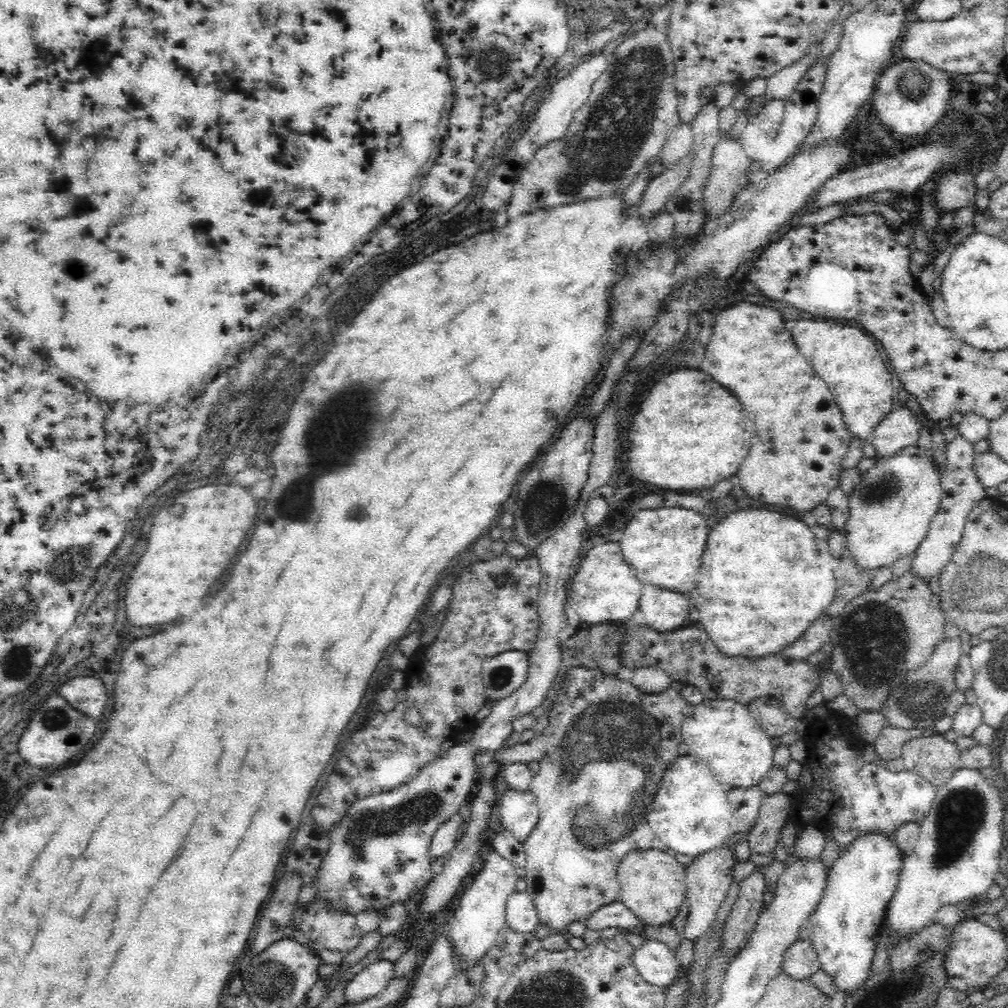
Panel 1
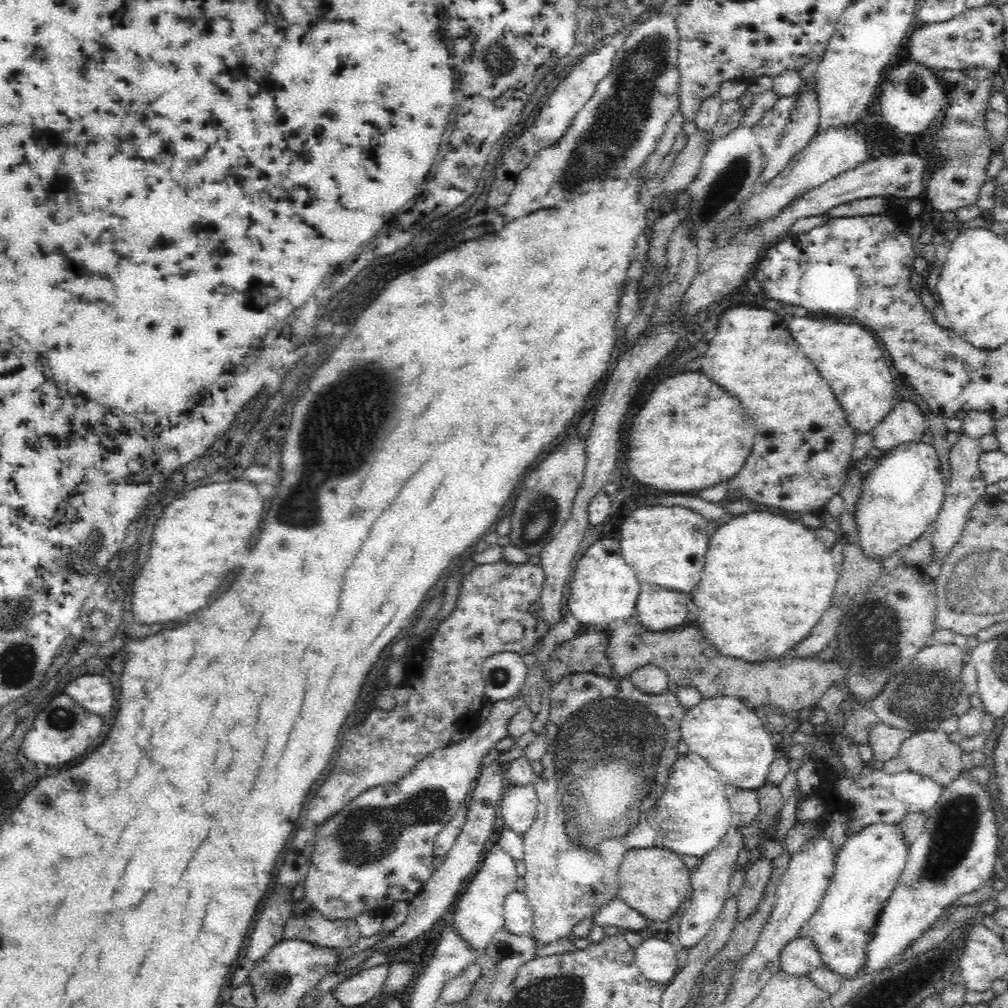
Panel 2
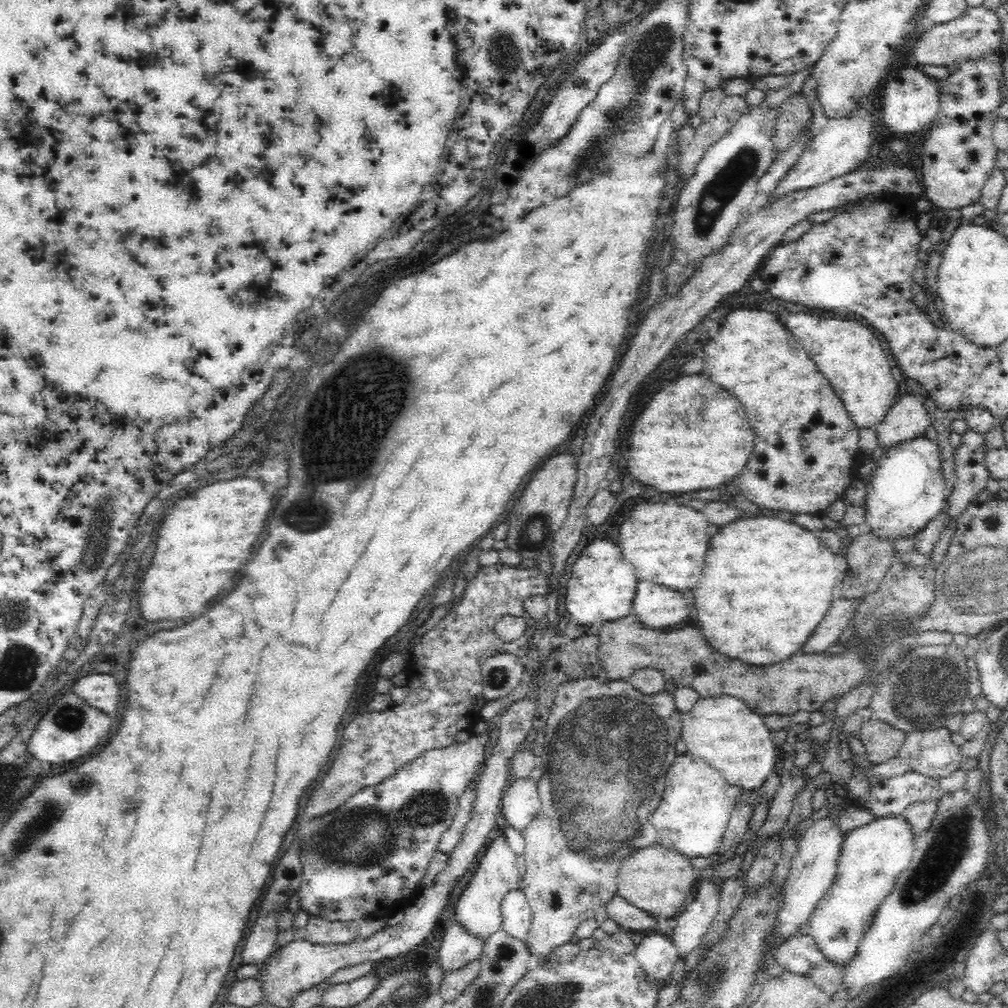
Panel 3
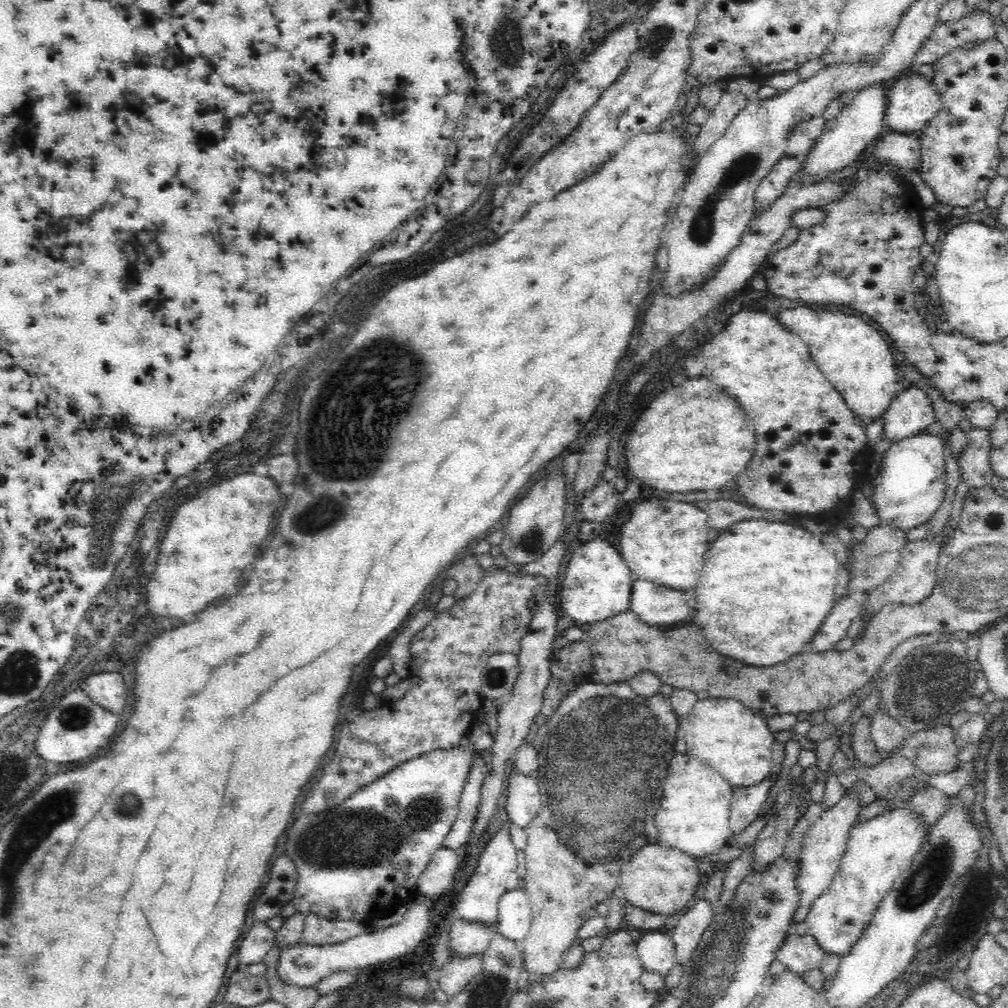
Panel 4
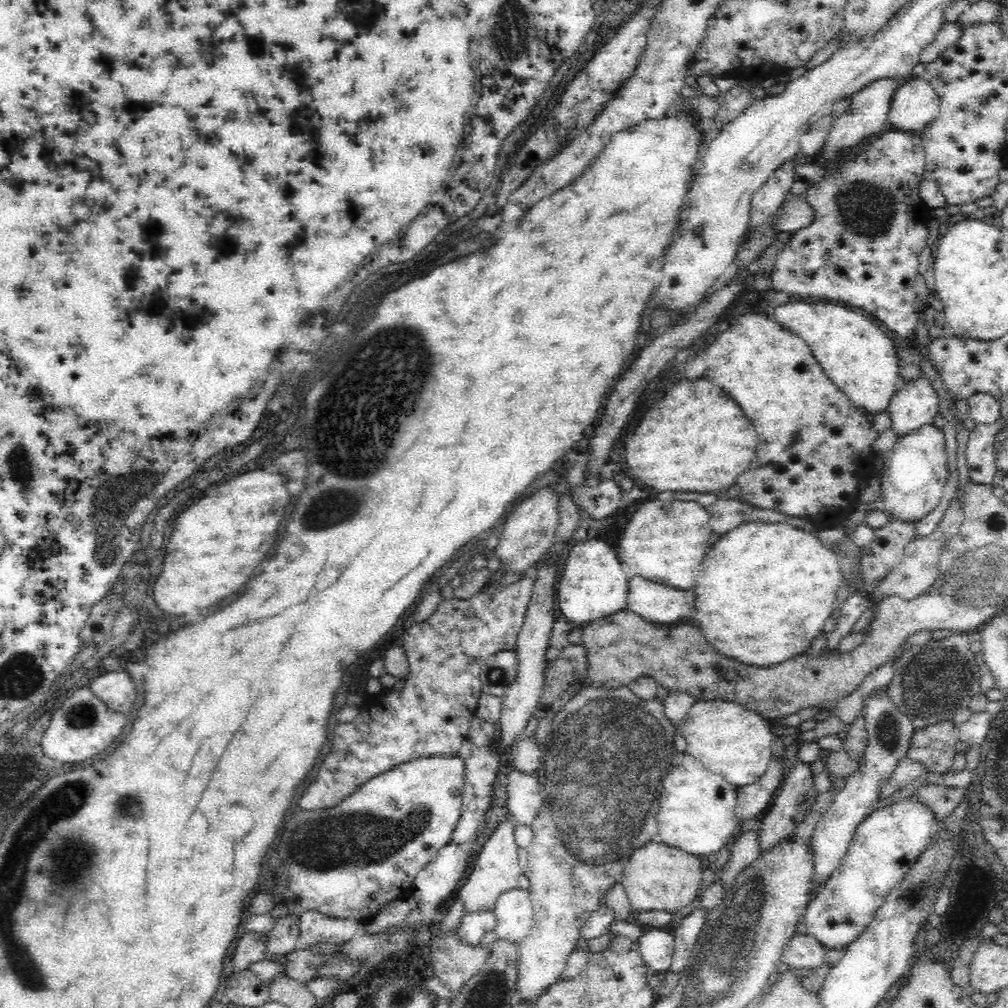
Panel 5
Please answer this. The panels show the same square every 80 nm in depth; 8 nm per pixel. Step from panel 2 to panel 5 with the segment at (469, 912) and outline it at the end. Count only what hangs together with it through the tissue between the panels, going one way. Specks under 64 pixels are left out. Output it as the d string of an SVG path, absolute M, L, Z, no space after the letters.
M507 814L506 819L496 826L496 830L490 834L488 841L478 852L473 864L473 871L466 884L459 890L459 899L464 905L464 912L494 910L498 895L518 887L519 877L522 874L518 862L518 848L514 834L512 814Z

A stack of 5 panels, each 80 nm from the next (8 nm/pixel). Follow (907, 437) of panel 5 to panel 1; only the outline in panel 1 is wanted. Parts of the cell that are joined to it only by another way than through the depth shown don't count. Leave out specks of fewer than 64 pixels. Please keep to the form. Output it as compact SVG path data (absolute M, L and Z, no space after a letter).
M917 444L901 448L892 456L880 458L873 467L861 472L860 482L855 486L854 492L848 496L848 520L842 529L847 542L844 550L854 555L858 567L878 570L884 566L893 566L904 556L912 556L916 553L928 532L930 522L940 508L941 475L929 450Z

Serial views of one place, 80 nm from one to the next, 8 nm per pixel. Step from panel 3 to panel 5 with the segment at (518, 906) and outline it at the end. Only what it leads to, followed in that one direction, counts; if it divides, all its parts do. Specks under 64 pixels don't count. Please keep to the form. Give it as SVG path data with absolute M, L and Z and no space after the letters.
M516 887L498 895L494 914L493 938L516 945L530 932L534 924L534 907L529 891Z

